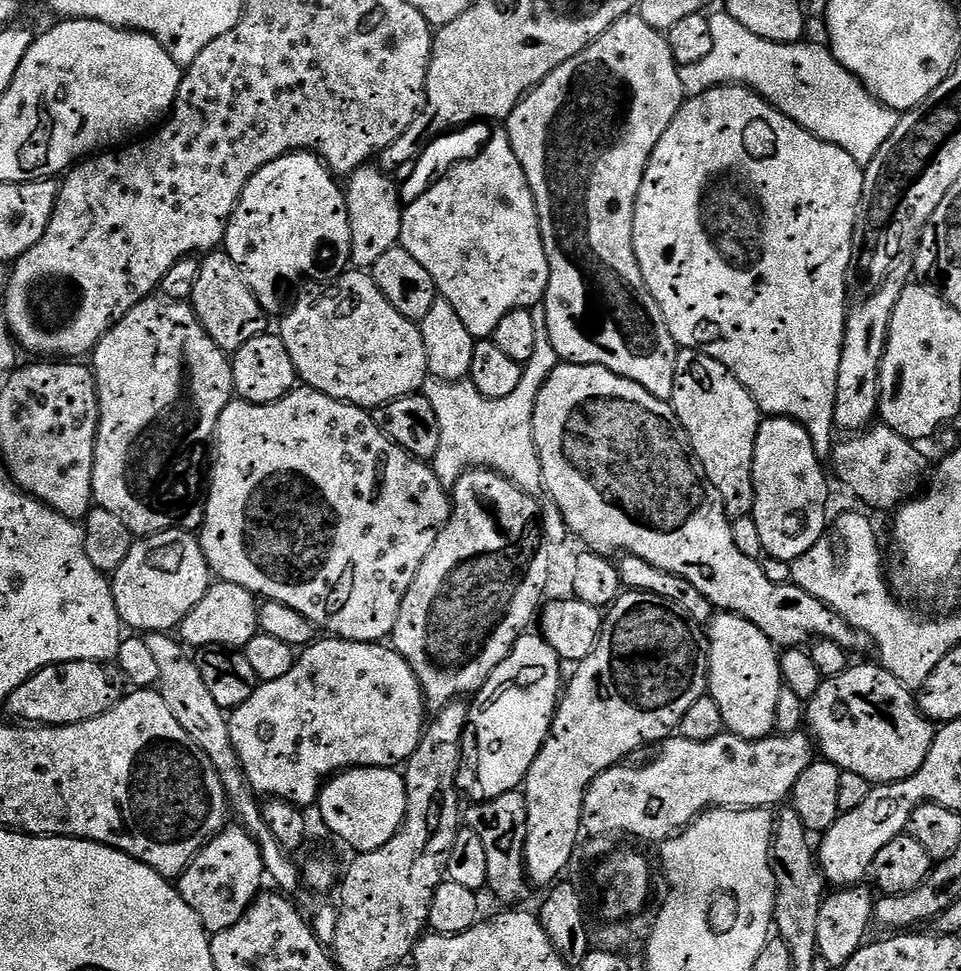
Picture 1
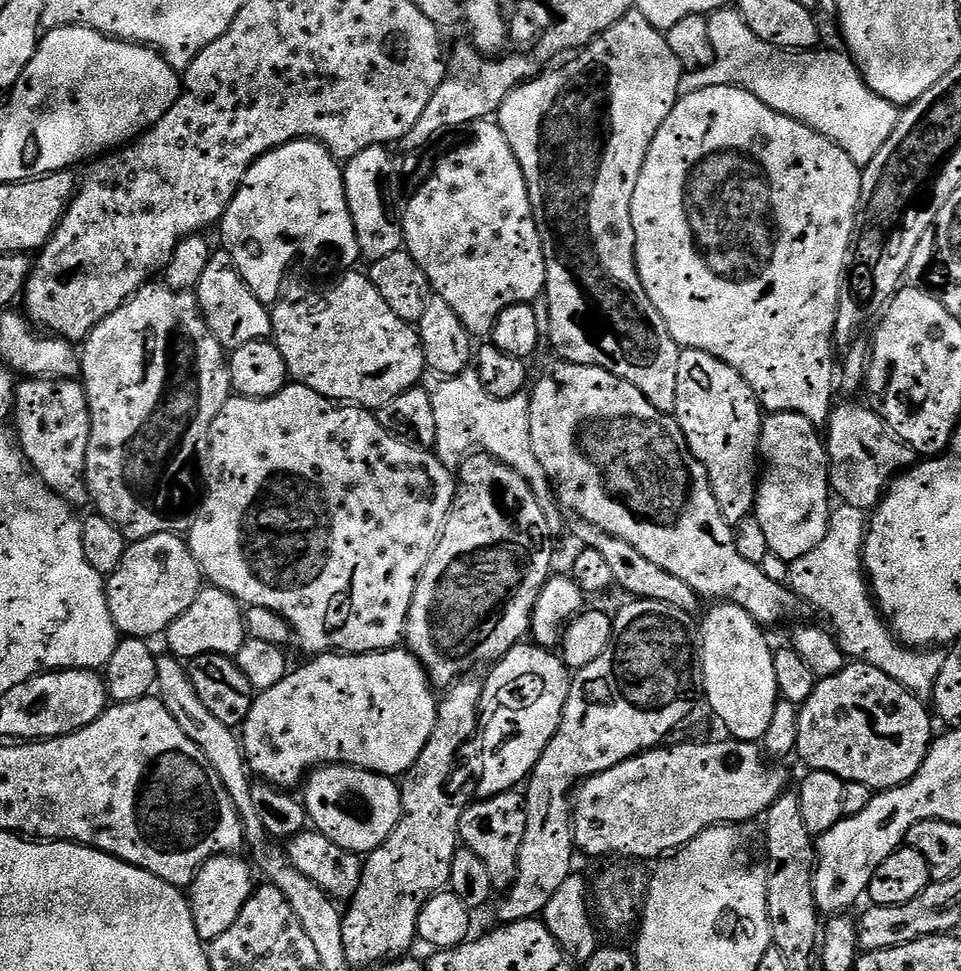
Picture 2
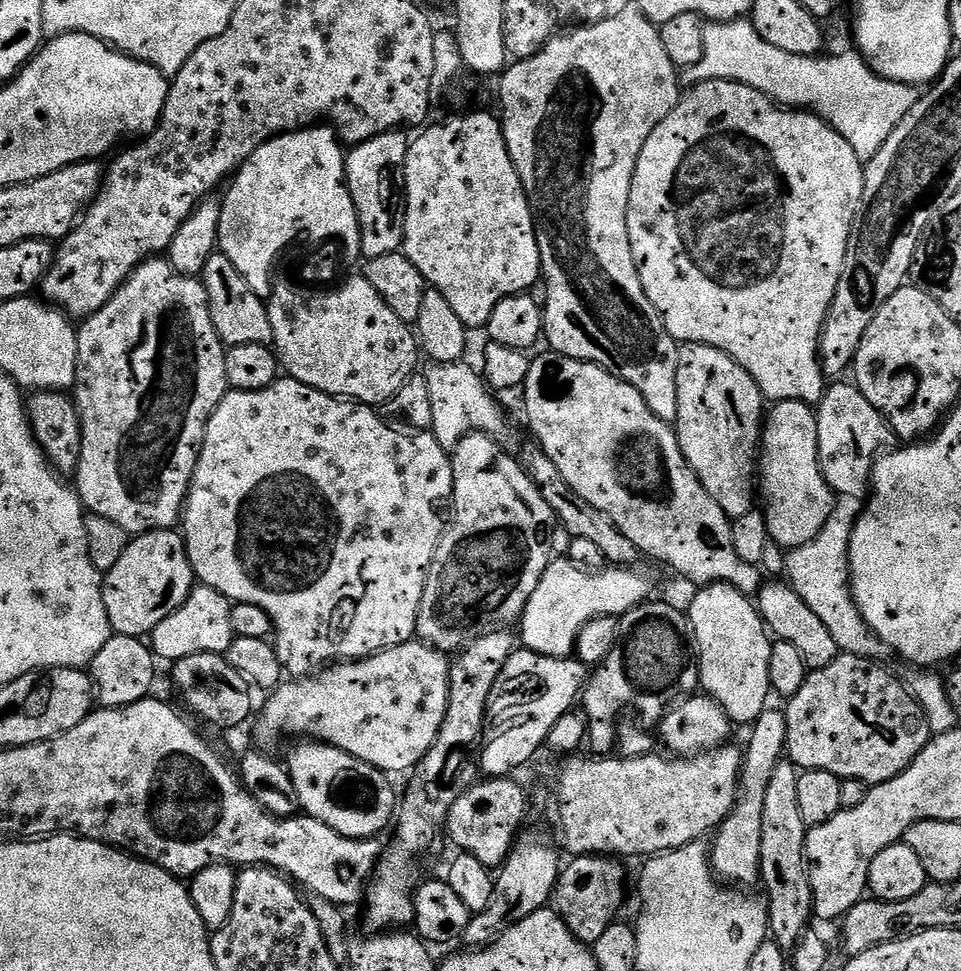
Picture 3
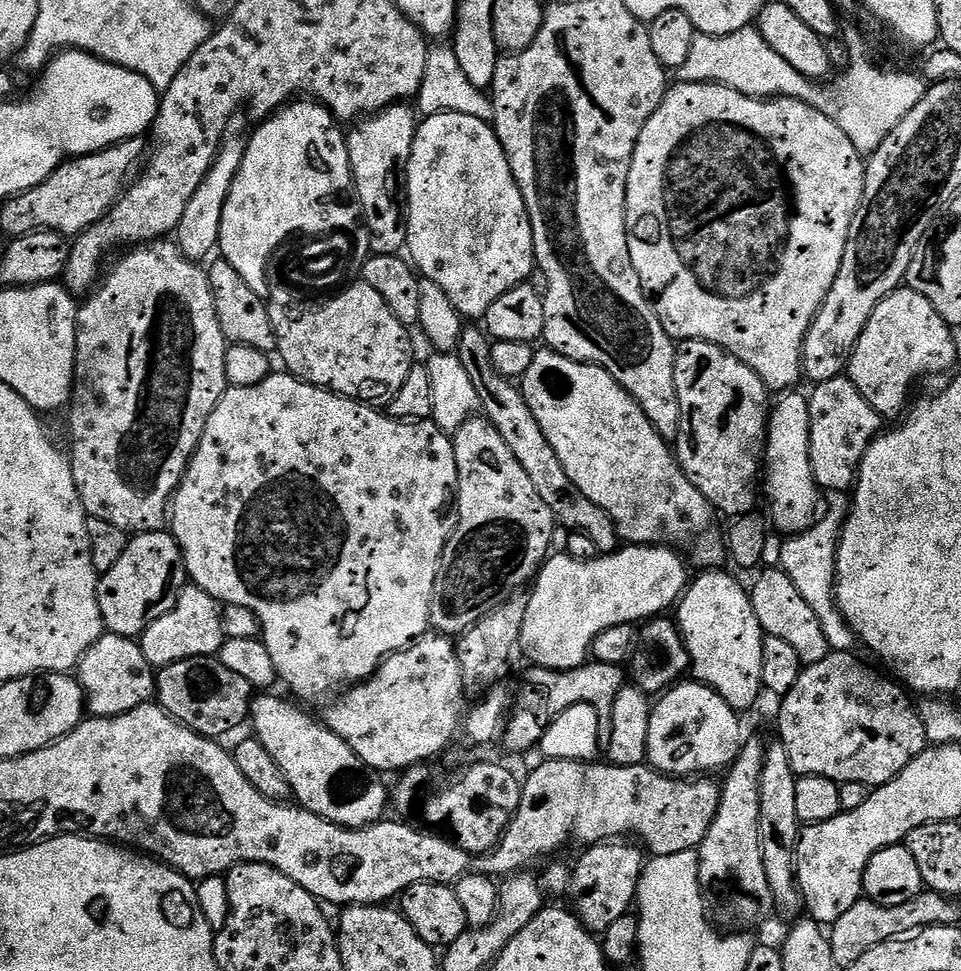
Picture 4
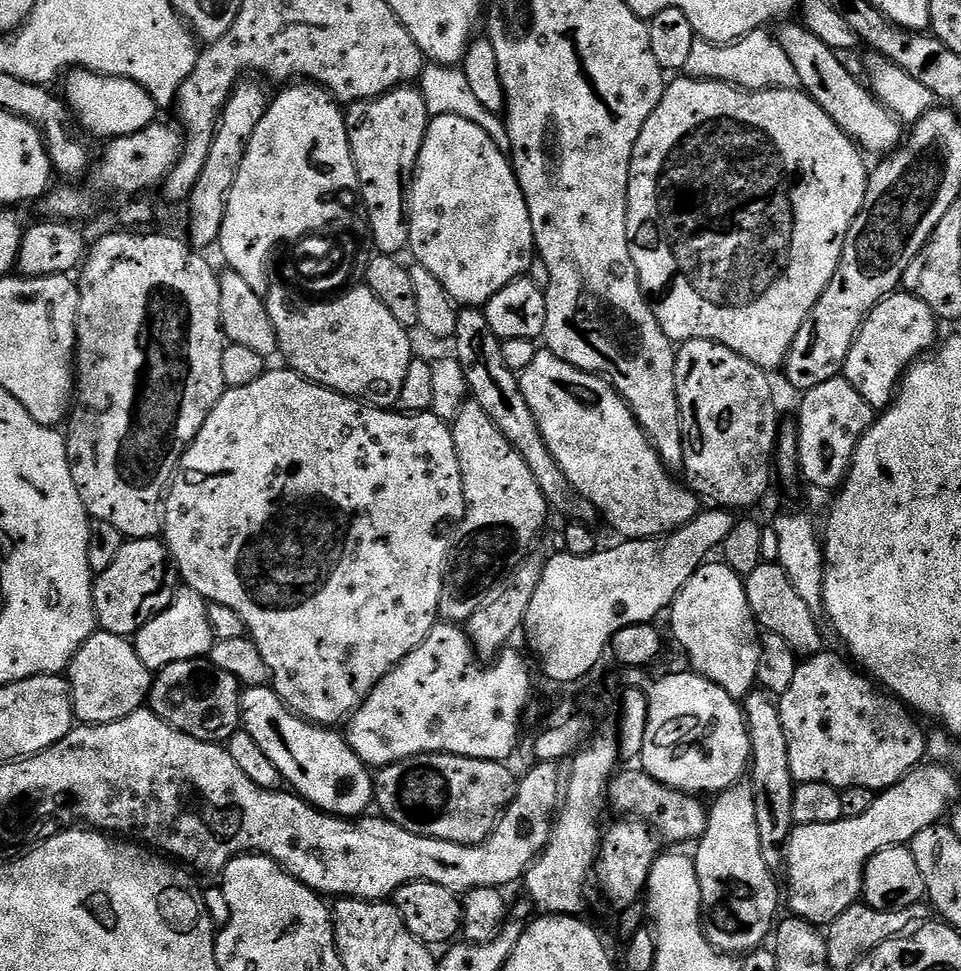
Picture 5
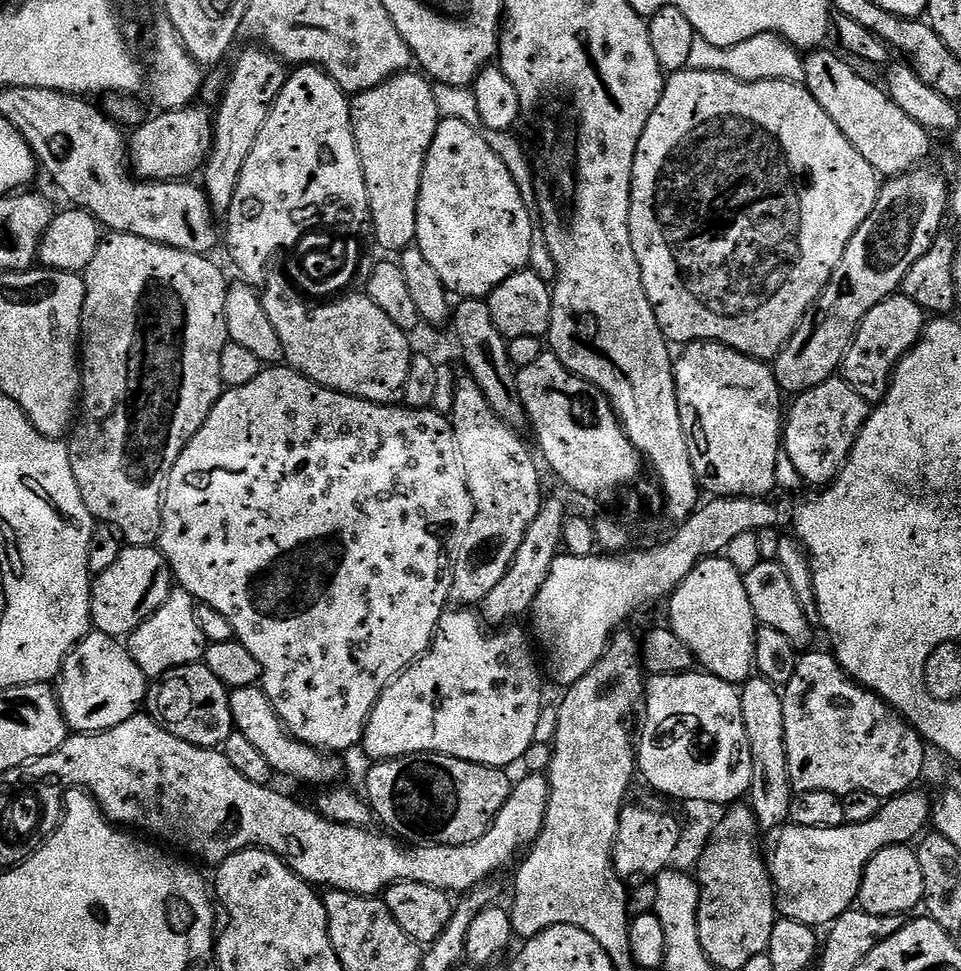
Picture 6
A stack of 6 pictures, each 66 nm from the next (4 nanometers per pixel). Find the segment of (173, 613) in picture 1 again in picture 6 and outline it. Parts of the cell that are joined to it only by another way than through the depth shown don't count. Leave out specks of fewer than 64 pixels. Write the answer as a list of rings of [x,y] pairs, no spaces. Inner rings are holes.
[[[121,547],[118,562],[110,566],[110,570],[99,573],[92,582],[92,626],[93,629],[107,636],[117,638],[131,637],[132,631],[142,626],[146,618],[150,618],[166,602],[172,593],[174,577],[166,558],[161,554],[159,547],[134,548]]]

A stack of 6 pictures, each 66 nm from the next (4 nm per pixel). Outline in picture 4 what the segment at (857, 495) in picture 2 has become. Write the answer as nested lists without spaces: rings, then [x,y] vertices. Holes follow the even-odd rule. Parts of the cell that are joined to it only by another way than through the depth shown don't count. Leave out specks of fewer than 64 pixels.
[[[847,375],[830,378],[830,382],[822,382],[811,389],[812,394],[807,397],[809,402],[809,416],[812,419],[810,426],[810,464],[813,467],[813,476],[819,487],[824,490],[838,490],[848,492],[855,485],[856,473],[860,470],[860,463],[872,441],[881,435],[882,417],[858,394],[858,386],[849,380]]]

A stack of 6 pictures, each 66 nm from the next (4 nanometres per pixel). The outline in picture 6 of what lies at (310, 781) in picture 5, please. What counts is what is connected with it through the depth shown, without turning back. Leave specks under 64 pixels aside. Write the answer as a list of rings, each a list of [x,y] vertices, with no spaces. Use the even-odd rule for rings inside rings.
[[[263,687],[233,688],[228,693],[230,698],[230,714],[235,731],[246,734],[253,746],[258,746],[260,753],[270,762],[273,773],[284,776],[293,776],[304,784],[320,784],[319,786],[332,786],[337,783],[340,776],[340,764],[335,755],[312,748],[301,740],[295,740],[284,723],[278,718],[270,698]]]

